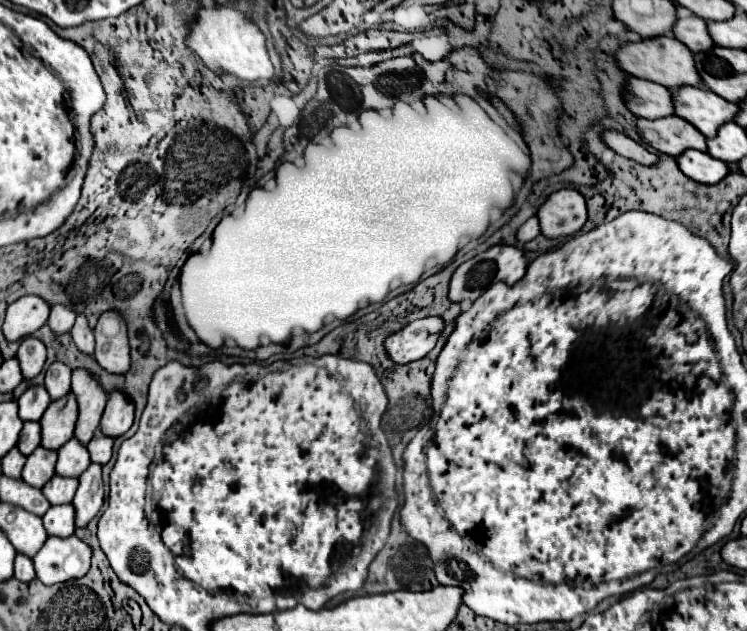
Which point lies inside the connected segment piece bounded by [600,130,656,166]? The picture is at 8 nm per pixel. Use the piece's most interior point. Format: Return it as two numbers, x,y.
620,143

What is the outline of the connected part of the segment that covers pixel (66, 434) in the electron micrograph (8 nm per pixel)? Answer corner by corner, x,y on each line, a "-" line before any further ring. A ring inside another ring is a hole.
72,392
70,396
54,404
58,404
58,412
50,412
48,408
40,420
42,426
40,446
46,450
58,450
60,446
64,446
74,436
74,424
78,418
78,404

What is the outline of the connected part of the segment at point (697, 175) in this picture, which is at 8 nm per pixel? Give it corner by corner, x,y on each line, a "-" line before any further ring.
688,150
682,152
678,158
678,168
692,180
702,182
702,184
718,184
730,170
724,162
714,160
706,152
700,150

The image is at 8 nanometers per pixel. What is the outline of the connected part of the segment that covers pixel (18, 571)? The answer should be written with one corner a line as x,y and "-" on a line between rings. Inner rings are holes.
16,556
16,562
14,562
14,578
16,580
22,580
22,582
30,582
36,578
36,572
34,572
34,566
32,566
32,560
26,558
26,556

